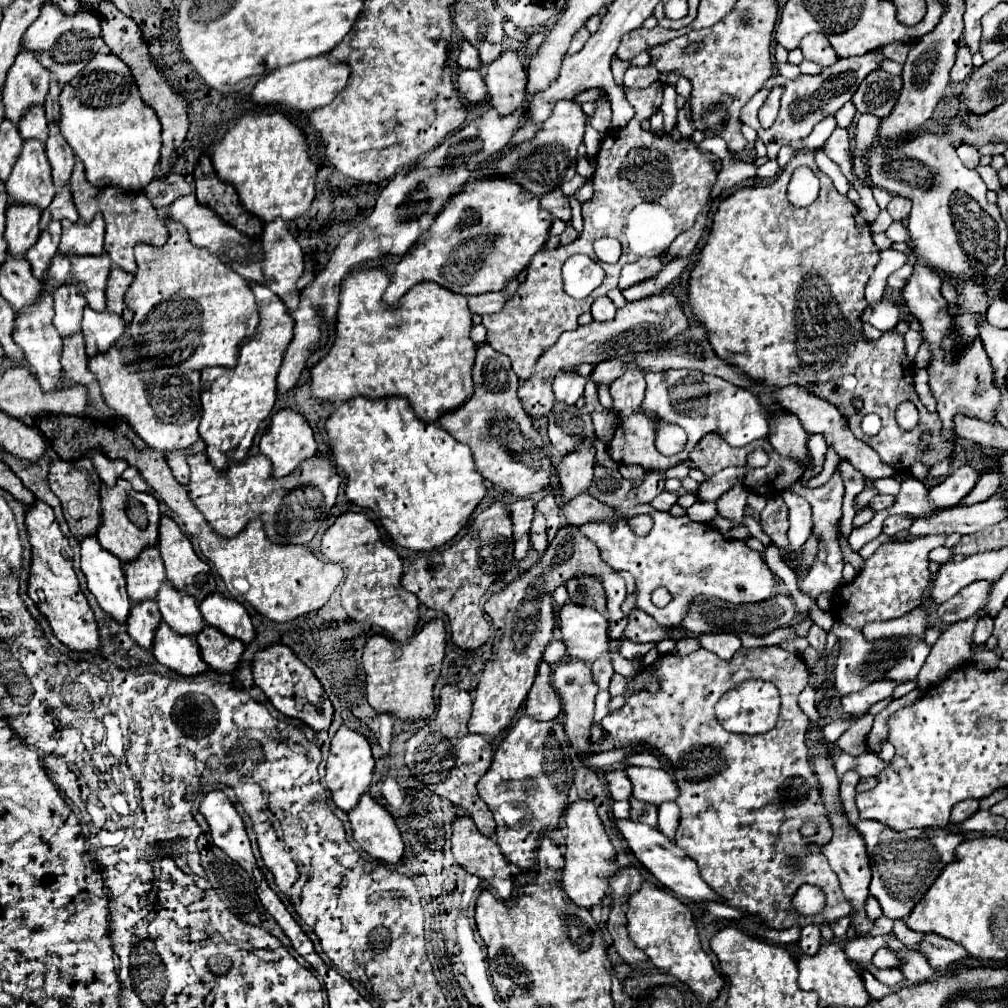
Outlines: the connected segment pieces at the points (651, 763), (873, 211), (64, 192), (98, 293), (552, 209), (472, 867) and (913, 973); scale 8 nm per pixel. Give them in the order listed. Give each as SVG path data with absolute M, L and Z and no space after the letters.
M634 754L634 756L626 758L626 760L624 760L624 764L660 768L660 766L662 766L662 756L656 756L656 754Z
M856 174L856 180L853 182L854 188L860 195L860 201L858 202L858 208L860 208L860 212L862 212L862 216L872 224L876 218L878 218L878 212L880 212L880 208L878 208L878 204L876 204L876 200L874 200L874 196L872 196L872 188L865 186L859 179Z
M68 184L64 188L60 188L54 196L54 200L50 202L48 208L42 210L42 220L40 220L40 228L46 228L46 224L50 224L50 220L78 220L78 212L72 200L72 192L68 188Z
M60 254L50 262L50 280L46 290L58 288L64 282L72 282L82 290L88 300L88 306L94 310L106 310L106 280L112 270L110 258L104 256L74 256L74 254Z
M552 190L548 192L546 196L540 198L540 204L544 210L548 210L554 218L560 218L564 222L570 222L572 220L572 210L570 210L570 204L568 204L568 198L562 194L562 190Z
M458 818L454 820L452 824L452 854L454 858L458 860L458 864L468 872L468 874L474 874L482 880L488 880L492 884L492 880L498 876L498 878L510 878L510 868L508 868L508 862L506 858L502 856L498 844L494 842L494 838L488 838L484 834L480 834L480 830L476 828L474 820L472 818Z
M904 948L902 952L898 952L898 956L904 960L900 970L910 984L922 984L924 976L934 974L934 968L928 964L928 960L922 952L906 952L906 948Z

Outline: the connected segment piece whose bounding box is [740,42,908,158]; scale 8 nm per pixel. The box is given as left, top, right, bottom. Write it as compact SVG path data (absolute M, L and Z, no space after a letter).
M892 42L892 44L886 44L886 46L880 46L872 52L868 52L866 56L858 56L858 58L842 58L838 60L834 66L830 68L824 68L824 72L820 76L800 76L796 80L786 80L782 76L776 76L772 78L772 82L776 84L784 84L784 94L782 94L782 104L780 104L780 112L778 112L778 118L776 122L768 128L768 130L762 130L760 128L759 121L757 119L758 110L760 106L764 104L764 100L768 98L770 90L774 88L774 84L768 80L751 100L742 108L740 112L740 122L751 126L758 132L758 138L764 142L764 146L768 148L768 158L776 158L778 156L778 150L782 146L792 146L794 150L800 150L802 148L802 138L806 138L812 128L826 116L826 114L836 114L838 108L842 108L856 92L858 84L874 70L880 70L880 62L882 60L906 60L908 56L908 46L906 44L898 44L898 42Z

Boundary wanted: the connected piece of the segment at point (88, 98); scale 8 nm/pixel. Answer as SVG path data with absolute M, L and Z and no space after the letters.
M98 54L98 56L110 56L112 64L102 62L98 58L96 62L90 62L70 84L62 88L60 94L60 106L62 106L62 120L60 120L60 130L62 136L66 138L68 146L72 152L84 162L86 170L86 180L94 186L120 186L122 190L142 190L154 180L154 166L160 160L160 120L156 112L142 102L140 92L136 88L136 80L130 74L130 68L118 60L116 68L116 56L114 54Z

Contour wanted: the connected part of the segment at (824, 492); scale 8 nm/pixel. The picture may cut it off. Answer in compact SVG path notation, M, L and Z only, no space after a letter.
M836 468L832 478L820 488L810 490L810 488L800 486L800 482L796 482L790 488L790 492L796 492L796 494L804 496L812 504L812 518L814 518L812 534L818 538L818 556L816 556L814 564L810 566L806 578L800 582L800 590L810 598L818 598L818 594L834 592L844 584L844 580L842 580L844 560L842 560L842 548L838 544L838 530L836 530L836 524L838 524L838 520L842 516L842 476L840 476L840 470Z

